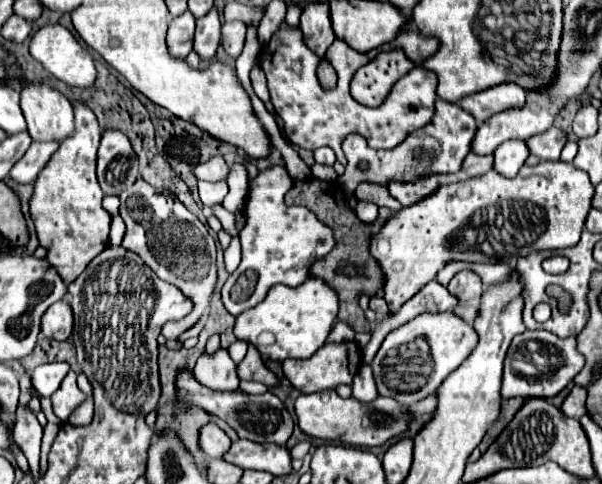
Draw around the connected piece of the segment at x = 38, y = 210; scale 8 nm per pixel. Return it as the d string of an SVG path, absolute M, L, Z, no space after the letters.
M77 103L75 105L75 133L69 141L63 141L53 153L45 169L35 181L35 191L29 201L29 213L35 223L37 239L43 249L47 249L45 259L59 273L59 277L69 285L85 265L93 261L109 245L109 213L101 207L103 191L97 183L95 161L101 141L101 129L93 111Z

